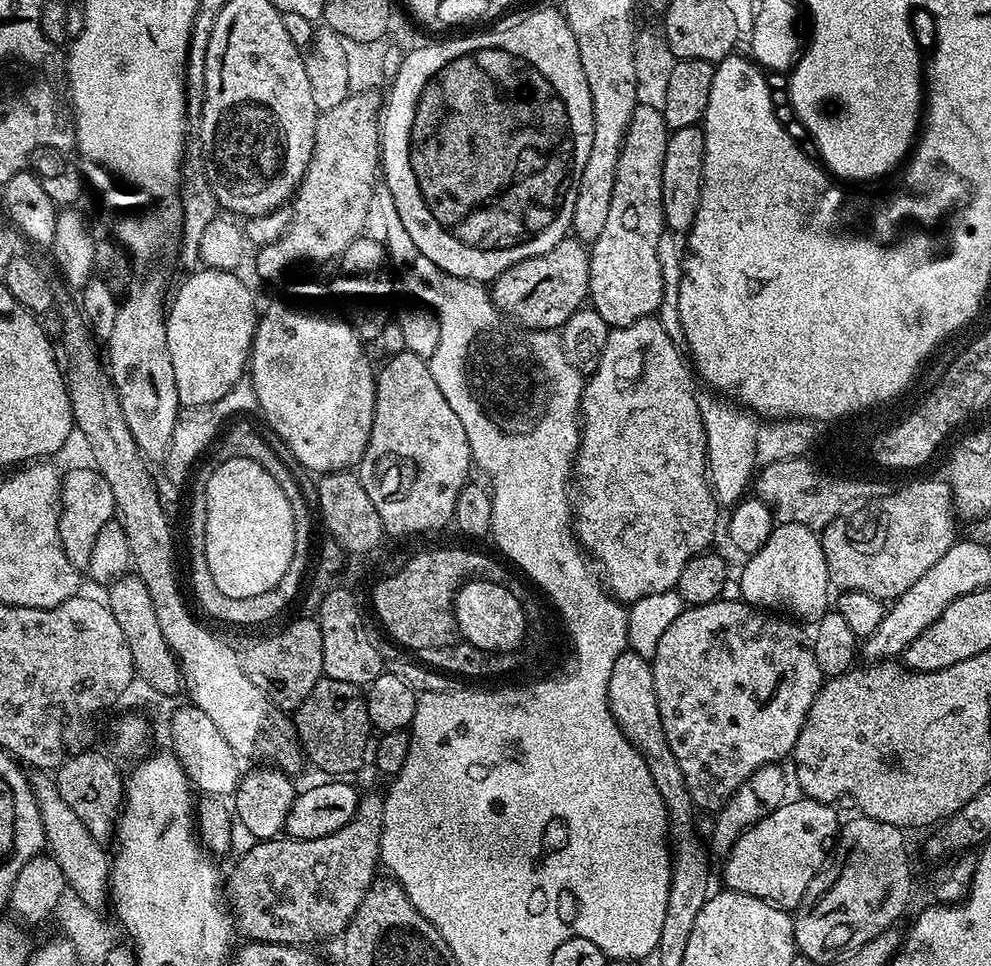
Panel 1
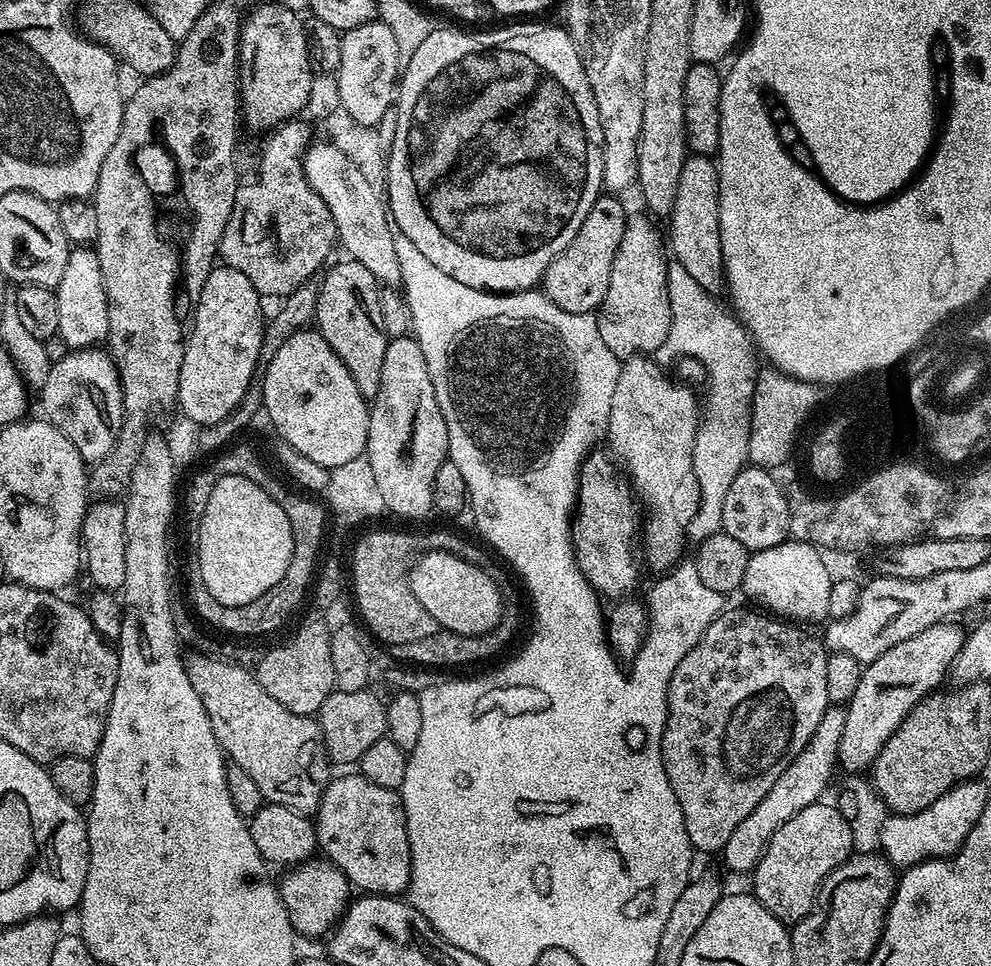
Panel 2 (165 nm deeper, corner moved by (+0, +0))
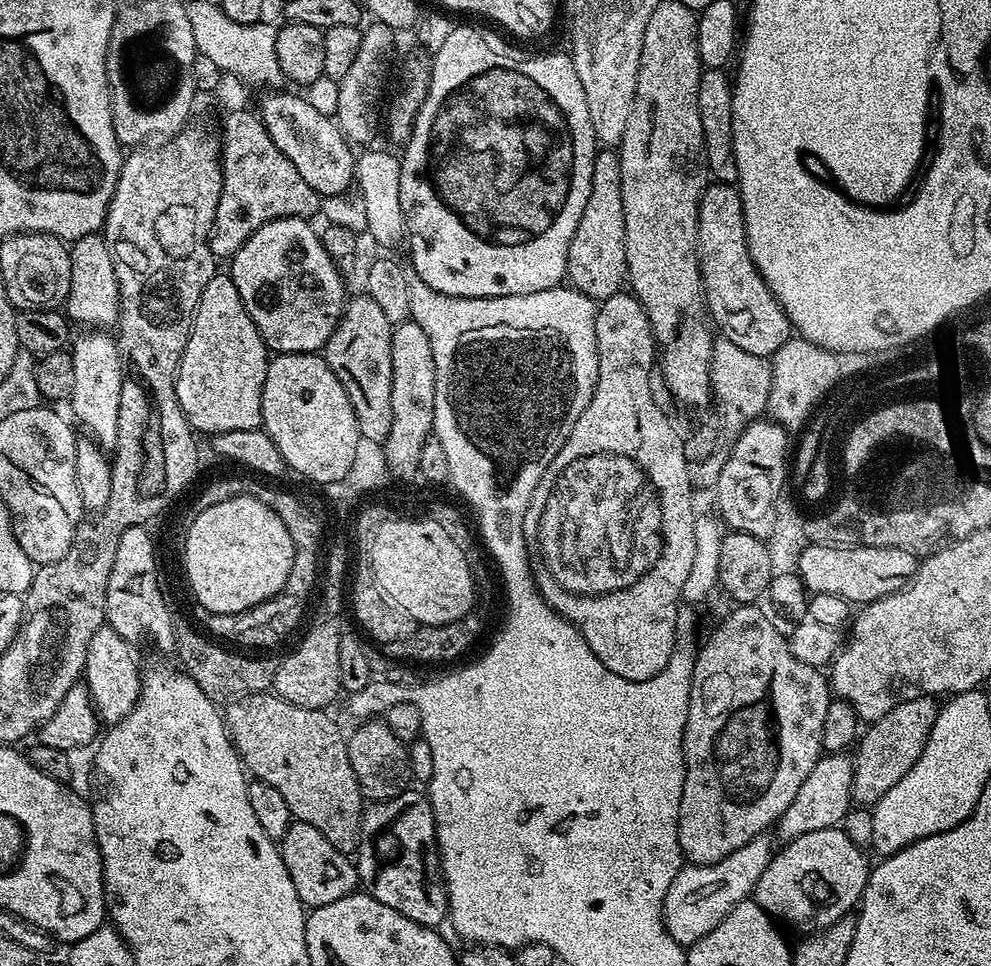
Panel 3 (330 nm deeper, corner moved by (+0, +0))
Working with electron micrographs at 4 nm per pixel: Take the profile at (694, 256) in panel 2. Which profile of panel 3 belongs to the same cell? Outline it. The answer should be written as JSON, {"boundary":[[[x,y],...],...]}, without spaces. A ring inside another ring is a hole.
{"boundary":[[[719,182],[709,183],[705,188],[698,206],[698,238],[696,246],[700,254],[700,280],[704,284],[704,303],[707,315],[721,337],[734,342],[747,353],[771,358],[793,335],[792,323],[784,313],[784,307],[776,301],[770,286],[762,278],[752,260],[746,238],[744,211],[739,187]]]}

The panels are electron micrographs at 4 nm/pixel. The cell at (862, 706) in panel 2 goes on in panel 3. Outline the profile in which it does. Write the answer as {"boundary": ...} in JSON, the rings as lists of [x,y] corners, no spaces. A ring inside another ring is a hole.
{"boundary":[[[741,604],[733,609],[733,612],[709,634],[704,646],[699,647],[696,654],[696,665],[692,671],[690,706],[684,727],[684,785],[682,786],[682,802],[678,810],[678,826],[676,827],[676,841],[680,843],[680,854],[688,864],[714,864],[720,859],[726,858],[728,854],[734,853],[734,850],[746,845],[755,836],[765,835],[769,831],[767,828],[780,815],[780,821],[776,824],[776,832],[784,842],[802,838],[802,834],[811,834],[814,830],[835,828],[843,821],[844,815],[854,804],[852,756],[844,752],[822,755],[824,752],[822,722],[826,719],[830,699],[829,677],[821,669],[806,666],[806,662],[798,662],[798,658],[794,658],[788,645],[788,636],[776,629],[775,622],[760,609],[760,606]]]}

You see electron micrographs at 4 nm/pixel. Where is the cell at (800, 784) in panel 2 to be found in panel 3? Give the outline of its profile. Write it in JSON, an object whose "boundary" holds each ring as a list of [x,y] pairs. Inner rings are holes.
{"boundary":[[[769,835],[755,836],[734,853],[714,864],[686,864],[670,882],[663,899],[664,925],[674,939],[685,946],[704,937],[722,922],[722,918],[738,904],[747,899],[756,889],[758,878],[769,864],[774,847]]]}

